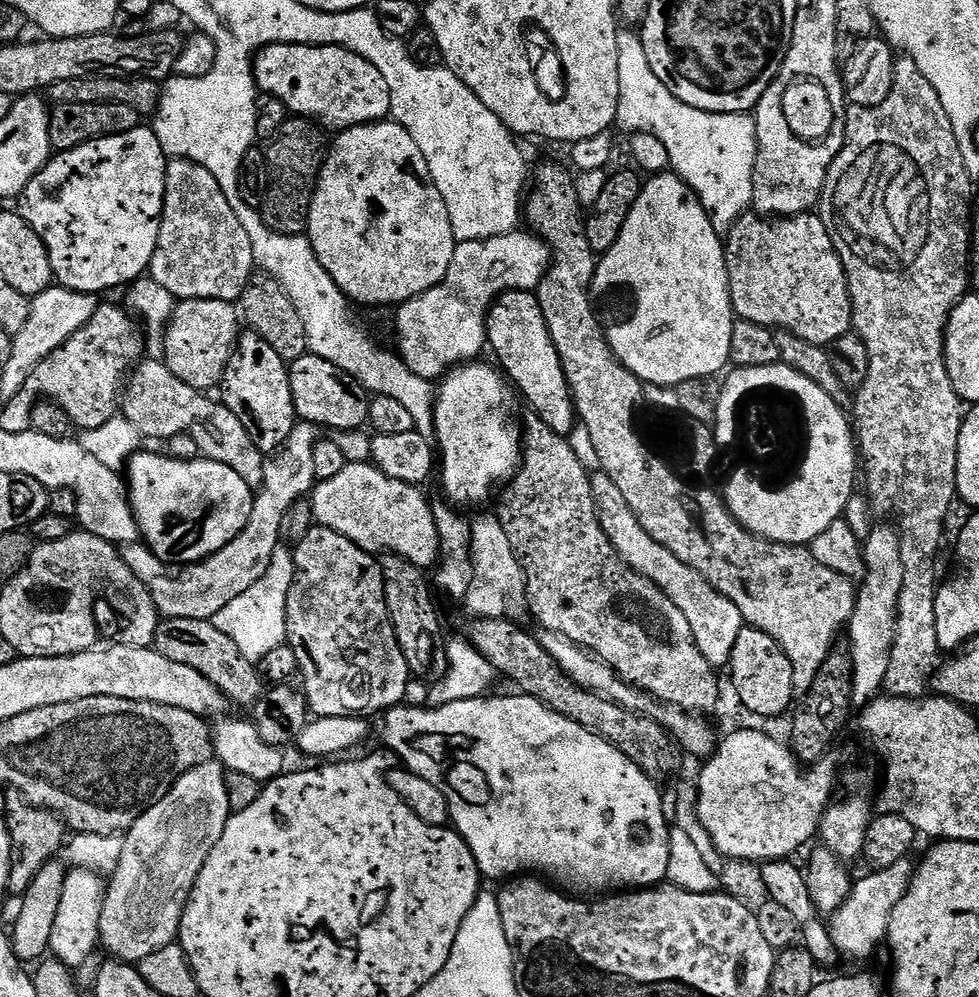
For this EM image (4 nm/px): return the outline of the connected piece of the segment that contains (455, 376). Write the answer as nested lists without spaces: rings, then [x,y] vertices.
[[[480,363],[453,368],[439,381],[436,393],[438,476],[440,472],[447,499],[456,506],[490,499],[496,484],[507,485],[516,475],[522,459],[522,428],[512,417],[513,389],[495,367]]]

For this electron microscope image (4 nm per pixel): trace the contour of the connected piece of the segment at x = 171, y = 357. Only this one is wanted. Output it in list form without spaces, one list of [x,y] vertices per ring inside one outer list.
[[[182,300],[172,312],[172,321],[168,324],[164,339],[164,365],[198,390],[212,390],[224,379],[224,371],[232,350],[236,347],[238,333],[242,324],[238,319],[235,303],[226,300]]]

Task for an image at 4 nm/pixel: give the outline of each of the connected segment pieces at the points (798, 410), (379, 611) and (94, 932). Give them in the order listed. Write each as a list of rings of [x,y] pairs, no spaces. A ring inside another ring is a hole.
[[[784,363],[771,364],[770,366],[754,366],[753,368],[736,368],[729,371],[723,377],[722,387],[720,390],[720,401],[718,402],[718,414],[714,431],[716,433],[717,445],[732,444],[736,440],[736,435],[740,432],[740,427],[747,422],[751,416],[764,416],[764,420],[752,420],[748,424],[748,441],[744,444],[744,464],[748,468],[740,468],[728,480],[728,496],[726,495],[726,503],[732,517],[748,532],[752,532],[755,536],[759,536],[762,540],[768,540],[772,544],[790,544],[793,546],[811,545],[814,538],[818,538],[818,534],[822,534],[822,530],[826,530],[826,526],[830,526],[834,521],[843,517],[847,508],[847,503],[858,488],[858,440],[854,435],[854,424],[848,416],[845,409],[838,402],[834,402],[834,398],[830,398],[830,394],[826,394],[826,390],[822,390],[822,386],[818,386],[818,382],[810,382],[810,378],[806,378],[806,374],[802,374],[798,370],[794,370]]]
[[[313,526],[301,541],[294,544],[292,560],[296,564],[294,582],[290,586],[290,594],[286,598],[286,643],[294,650],[294,658],[298,658],[298,676],[304,679],[302,693],[308,701],[309,709],[316,716],[362,716],[372,718],[375,712],[387,713],[389,708],[394,708],[405,703],[404,695],[408,692],[410,673],[406,666],[406,658],[398,646],[398,638],[394,634],[394,626],[390,622],[390,614],[386,606],[384,593],[384,575],[380,569],[380,560],[371,552],[363,552],[350,538],[338,534],[329,528]]]
[[[77,868],[64,877],[62,900],[58,902],[58,914],[54,917],[54,930],[50,934],[50,952],[70,969],[79,970],[100,944],[100,919],[105,891],[106,880],[99,872]]]

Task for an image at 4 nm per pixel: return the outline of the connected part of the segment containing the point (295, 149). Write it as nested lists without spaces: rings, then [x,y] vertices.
[[[290,118],[271,137],[269,148],[266,148],[268,162],[268,190],[264,193],[262,219],[267,228],[272,228],[283,236],[303,236],[308,230],[308,211],[316,193],[316,182],[320,179],[320,171],[326,155],[325,133],[313,121],[307,118]]]

